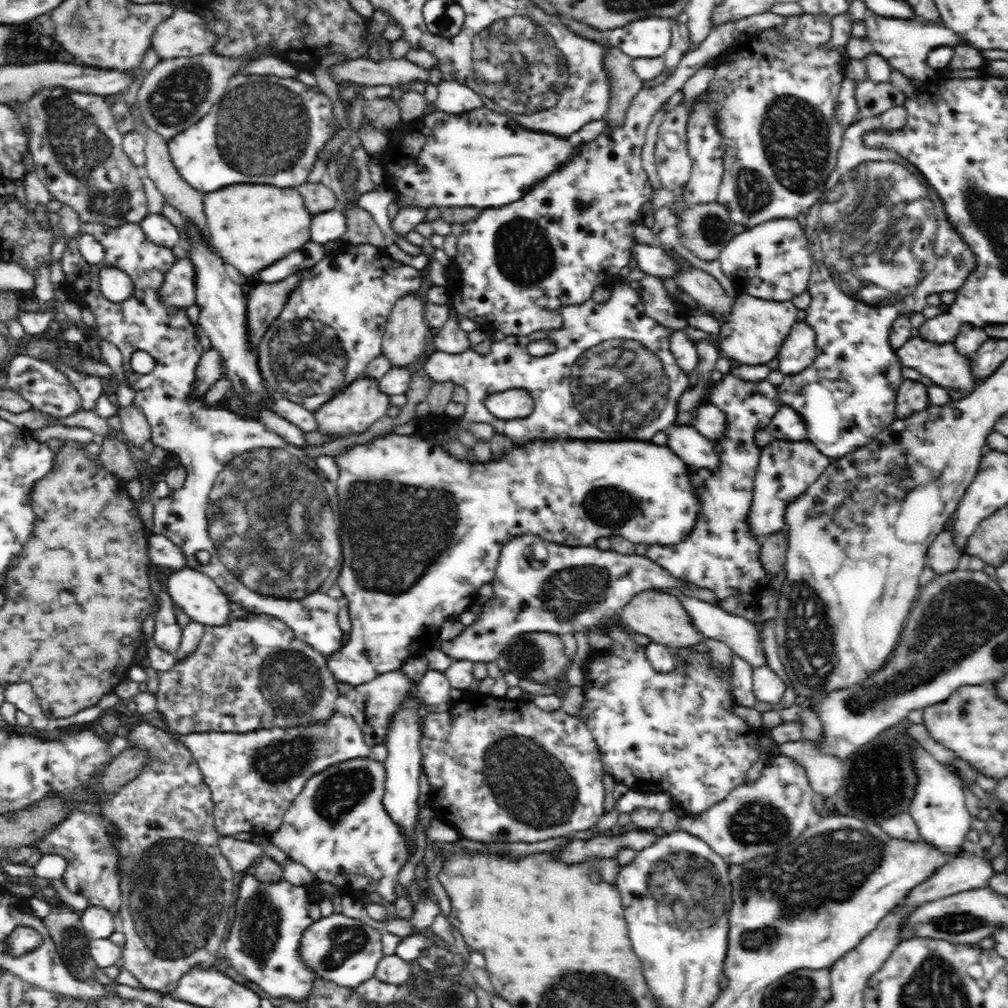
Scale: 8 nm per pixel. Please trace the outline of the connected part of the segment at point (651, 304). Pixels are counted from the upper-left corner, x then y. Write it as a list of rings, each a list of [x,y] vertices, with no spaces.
[[[645,275],[639,280],[639,297],[642,300],[646,317],[652,318],[662,327],[679,331],[688,326],[687,311],[679,309],[667,297],[666,290],[659,278]]]

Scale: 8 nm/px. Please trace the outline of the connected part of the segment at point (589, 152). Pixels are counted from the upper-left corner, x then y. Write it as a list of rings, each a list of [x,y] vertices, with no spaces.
[[[764,12],[762,14],[754,14],[754,16],[748,16],[748,18],[741,18],[740,20],[726,22],[726,24],[718,25],[712,29],[712,32],[707,36],[706,40],[701,42],[701,46],[698,47],[694,52],[686,53],[685,56],[679,61],[679,64],[673,74],[668,78],[663,78],[663,84],[656,87],[642,87],[638,94],[632,99],[630,108],[626,113],[626,120],[624,124],[616,126],[608,126],[608,136],[612,140],[612,144],[606,142],[606,129],[604,132],[591,140],[589,143],[584,143],[581,149],[578,150],[577,154],[574,154],[570,158],[569,162],[564,162],[561,169],[554,170],[554,173],[548,174],[546,180],[542,180],[540,184],[534,186],[534,190],[530,190],[530,194],[526,194],[524,198],[520,198],[518,202],[512,202],[508,206],[502,206],[502,208],[486,208],[478,218],[463,223],[463,232],[457,236],[457,250],[454,258],[450,260],[450,264],[446,267],[447,277],[446,283],[449,290],[451,299],[451,305],[454,308],[454,312],[462,314],[470,318],[470,320],[478,324],[488,324],[492,326],[494,330],[500,330],[506,337],[508,336],[529,336],[529,334],[541,332],[542,330],[556,330],[563,327],[563,319],[561,318],[561,310],[563,307],[570,305],[580,305],[588,300],[591,300],[594,288],[601,286],[604,288],[613,288],[615,284],[619,282],[620,270],[624,266],[629,266],[632,253],[630,253],[630,246],[633,245],[635,240],[634,229],[636,226],[642,224],[642,206],[648,202],[651,195],[654,192],[654,188],[649,183],[648,175],[642,167],[641,163],[641,150],[646,140],[646,130],[648,125],[653,120],[653,116],[658,112],[662,105],[671,97],[684,88],[684,84],[695,75],[698,70],[707,66],[708,63],[715,62],[719,56],[731,46],[734,39],[740,37],[740,35],[752,34],[757,31],[763,31],[767,28],[780,25],[784,21],[784,17],[778,14],[772,14],[771,12]]]

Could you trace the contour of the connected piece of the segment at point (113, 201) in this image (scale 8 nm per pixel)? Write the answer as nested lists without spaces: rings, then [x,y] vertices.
[[[64,87],[38,90],[23,102],[31,130],[29,152],[35,162],[37,177],[50,191],[54,204],[72,207],[82,223],[102,222],[102,225],[117,229],[123,224],[139,223],[149,214],[138,168],[123,151],[123,134],[116,129],[110,107],[102,95]]]

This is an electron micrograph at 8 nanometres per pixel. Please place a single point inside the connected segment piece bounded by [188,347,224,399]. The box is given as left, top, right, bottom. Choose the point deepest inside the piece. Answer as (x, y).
(209, 370)

